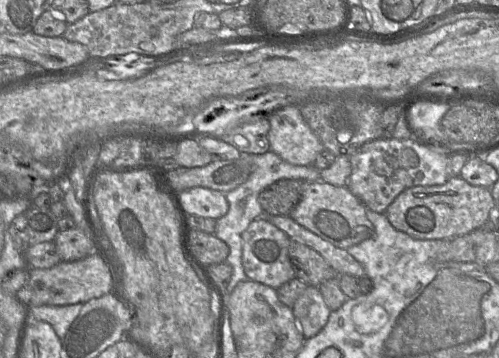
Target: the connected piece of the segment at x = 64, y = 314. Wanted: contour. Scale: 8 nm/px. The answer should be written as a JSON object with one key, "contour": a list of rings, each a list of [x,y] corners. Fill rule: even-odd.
{"contour":[[[82,303],[53,306],[53,305],[40,305],[29,307],[31,321],[44,321],[49,323],[55,330],[57,336],[63,339],[69,330],[74,320],[78,317]]]}

